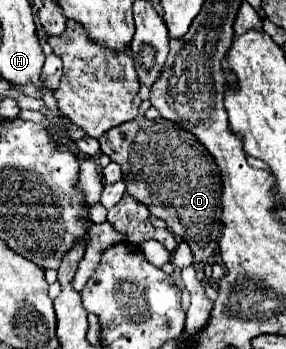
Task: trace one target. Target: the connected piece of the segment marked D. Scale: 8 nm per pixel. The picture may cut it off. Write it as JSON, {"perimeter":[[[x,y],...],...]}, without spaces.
{"perimeter":[[[137,115],[133,121],[117,125],[99,137],[101,151],[119,163],[127,193],[149,207],[151,215],[163,219],[167,229],[191,245],[195,263],[207,261],[221,235],[221,173],[205,145],[181,131],[163,117],[147,119]]]}

